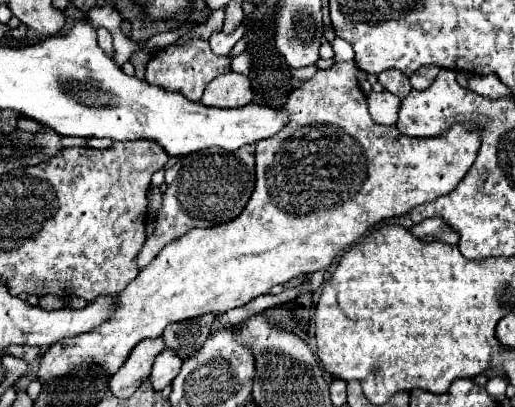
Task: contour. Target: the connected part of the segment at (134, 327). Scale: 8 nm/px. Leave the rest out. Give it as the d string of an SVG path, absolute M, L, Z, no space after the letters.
M335 63L331 69L319 69L313 79L291 91L283 105L289 121L273 137L255 143L255 189L241 215L217 227L193 229L173 243L167 243L153 263L141 269L119 293L119 309L113 319L85 335L53 343L43 355L37 377L43 383L51 381L53 377L67 375L83 361L103 365L103 369L113 375L141 339L161 337L169 323L205 313L221 315L269 293L275 285L285 285L293 277L325 271L335 263L337 255L353 245L371 225L405 215L413 207L453 191L477 157L481 145L479 127L475 123L459 123L441 137L419 139L401 135L393 125L377 125L367 111L367 99L359 89L355 73L355 63Z

